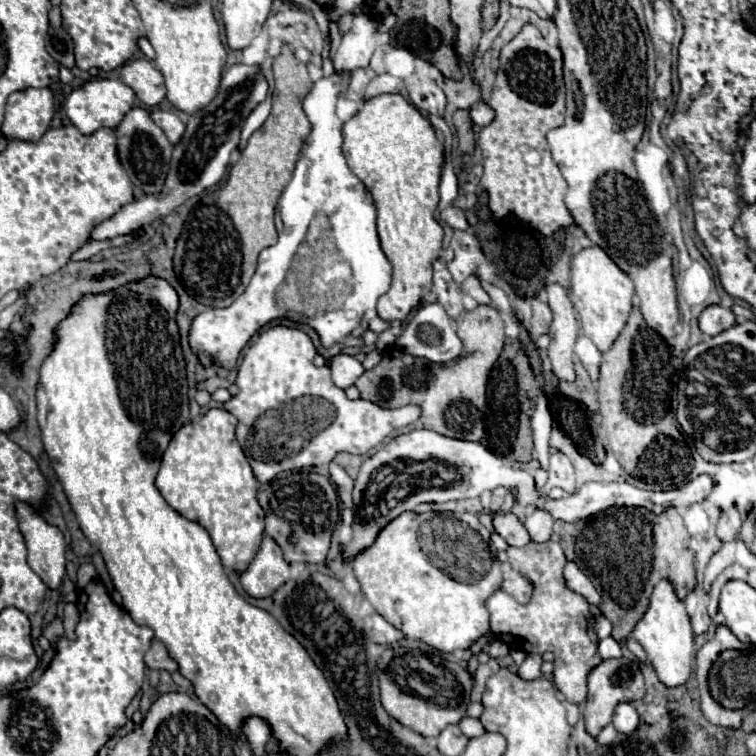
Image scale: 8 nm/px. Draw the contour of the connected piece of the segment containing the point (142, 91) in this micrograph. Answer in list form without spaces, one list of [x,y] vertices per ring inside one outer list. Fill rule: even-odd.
[[[130,60],[120,68],[120,80],[126,82],[136,96],[148,104],[160,104],[166,96],[166,86],[160,70],[150,60]]]

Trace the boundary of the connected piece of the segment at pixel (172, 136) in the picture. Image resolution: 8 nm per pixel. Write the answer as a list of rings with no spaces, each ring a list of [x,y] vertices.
[[[154,110],[154,112],[152,112],[152,120],[164,130],[166,138],[168,138],[172,144],[176,144],[176,142],[182,138],[186,126],[184,126],[184,122],[176,116],[176,112],[172,112],[172,110]]]

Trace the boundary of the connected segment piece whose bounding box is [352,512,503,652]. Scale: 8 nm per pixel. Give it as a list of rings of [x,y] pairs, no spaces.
[[[402,512],[388,522],[374,544],[354,556],[354,574],[374,610],[408,638],[422,640],[442,652],[470,648],[474,640],[490,630],[486,600],[501,587],[503,576],[502,580],[482,576],[476,582],[464,585],[448,578],[442,570],[430,568],[430,562],[418,544],[420,524],[422,516],[416,512]]]

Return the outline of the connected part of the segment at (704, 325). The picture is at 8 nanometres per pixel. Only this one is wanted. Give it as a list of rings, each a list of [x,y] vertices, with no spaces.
[[[712,304],[712,306],[704,308],[704,312],[698,318],[698,324],[706,336],[716,336],[716,334],[728,330],[730,326],[734,326],[736,318],[734,318],[732,310],[722,308],[720,304]]]

